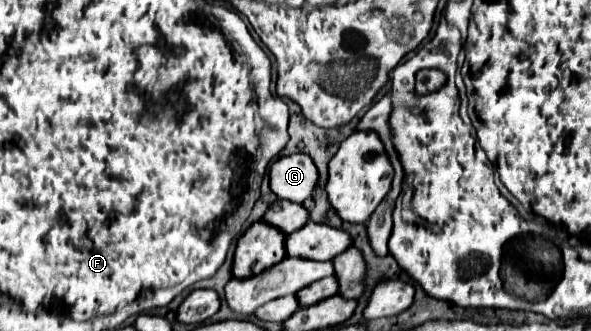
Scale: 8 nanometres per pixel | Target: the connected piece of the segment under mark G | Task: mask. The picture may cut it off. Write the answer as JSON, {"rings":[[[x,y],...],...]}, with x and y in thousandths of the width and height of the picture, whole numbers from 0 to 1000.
{"rings":[[[506,459],[465,483],[455,538],[459,538],[459,574],[472,598],[509,616],[530,580],[540,544],[540,520],[530,483],[519,465]]]}

